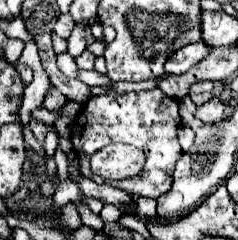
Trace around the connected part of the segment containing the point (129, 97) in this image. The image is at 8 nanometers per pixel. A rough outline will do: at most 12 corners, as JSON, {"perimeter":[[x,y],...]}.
{"perimeter":[[163,90],[91,96],[71,128],[81,176],[105,144],[137,146],[145,168],[109,184],[169,192],[183,150],[179,102]]}

